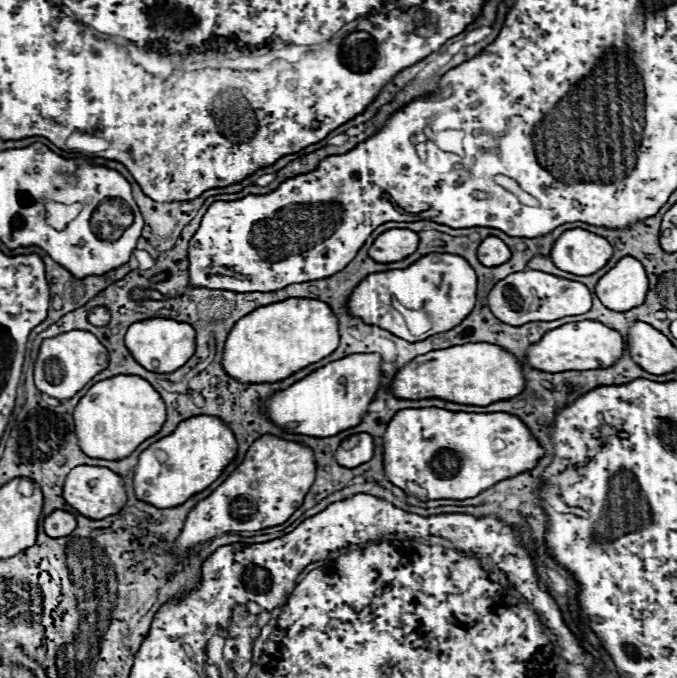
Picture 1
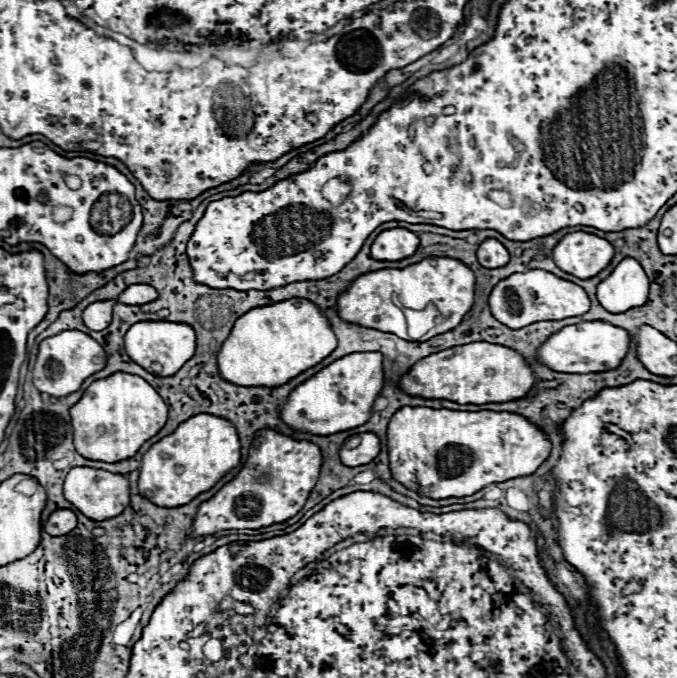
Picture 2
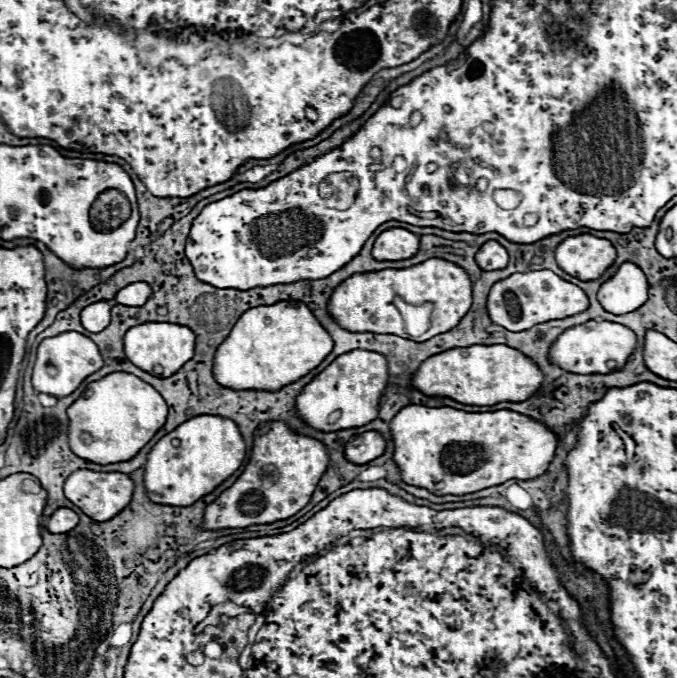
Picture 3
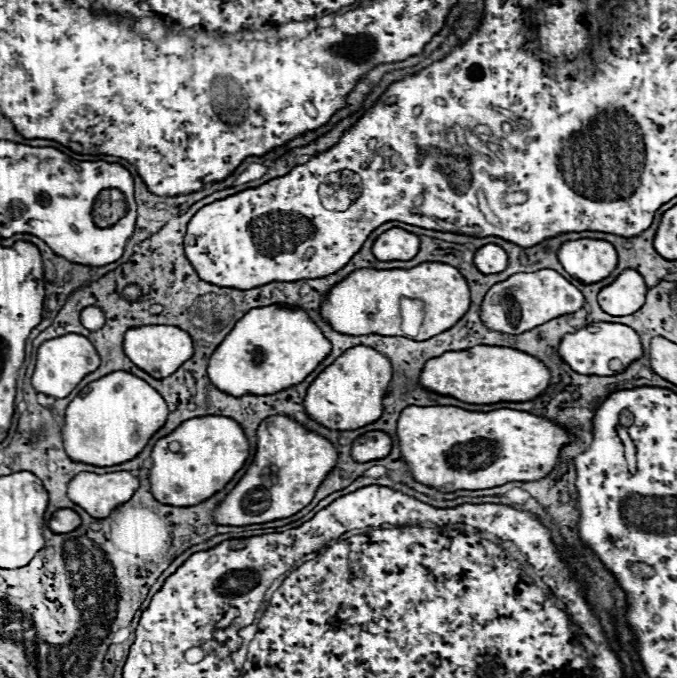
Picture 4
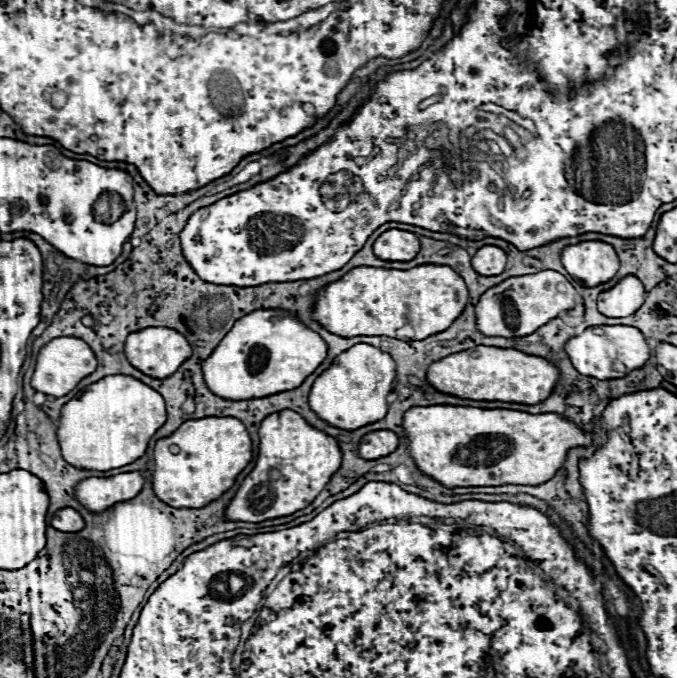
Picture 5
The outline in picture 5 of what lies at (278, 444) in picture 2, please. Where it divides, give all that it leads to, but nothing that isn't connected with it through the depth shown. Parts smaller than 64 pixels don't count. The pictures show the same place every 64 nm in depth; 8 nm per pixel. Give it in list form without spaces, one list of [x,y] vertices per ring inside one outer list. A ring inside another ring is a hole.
[[[274,412],[262,422],[258,434],[260,452],[256,466],[244,478],[226,510],[226,518],[234,522],[264,522],[306,508],[342,466],[340,444],[332,436],[312,428],[298,412]]]

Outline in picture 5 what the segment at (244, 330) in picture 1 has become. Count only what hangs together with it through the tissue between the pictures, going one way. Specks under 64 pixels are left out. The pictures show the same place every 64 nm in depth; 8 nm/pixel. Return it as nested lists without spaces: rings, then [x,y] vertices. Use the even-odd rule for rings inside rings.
[[[256,310],[240,318],[202,362],[204,382],[222,400],[252,400],[302,384],[326,358],[326,342],[280,310]]]

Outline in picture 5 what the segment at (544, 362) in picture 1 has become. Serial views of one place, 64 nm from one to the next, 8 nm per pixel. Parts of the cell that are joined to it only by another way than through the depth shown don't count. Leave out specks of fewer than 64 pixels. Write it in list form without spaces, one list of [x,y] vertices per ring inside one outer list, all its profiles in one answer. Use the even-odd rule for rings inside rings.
[[[592,326],[584,330],[580,336],[570,338],[564,350],[580,374],[598,380],[624,376],[618,370],[614,370],[614,362],[622,362],[628,370],[632,370],[632,368],[642,368],[650,360],[650,348],[646,344],[646,338],[634,326]]]

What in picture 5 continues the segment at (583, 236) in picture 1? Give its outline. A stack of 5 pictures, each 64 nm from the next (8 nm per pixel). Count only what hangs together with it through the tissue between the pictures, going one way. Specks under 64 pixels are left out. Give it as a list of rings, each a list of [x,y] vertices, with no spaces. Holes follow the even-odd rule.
[[[596,240],[564,248],[562,264],[566,272],[574,280],[578,278],[586,288],[610,282],[620,268],[620,260],[614,248],[606,242],[596,242]]]

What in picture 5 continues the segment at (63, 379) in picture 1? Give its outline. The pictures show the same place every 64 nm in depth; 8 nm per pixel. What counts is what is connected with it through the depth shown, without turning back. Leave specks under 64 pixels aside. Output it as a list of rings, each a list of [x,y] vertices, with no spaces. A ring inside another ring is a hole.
[[[60,336],[48,342],[46,346],[42,346],[36,360],[36,372],[32,376],[32,388],[36,392],[60,398],[60,396],[66,396],[70,390],[74,390],[80,384],[80,380],[90,376],[94,370],[96,370],[96,356],[92,348],[80,338]]]

